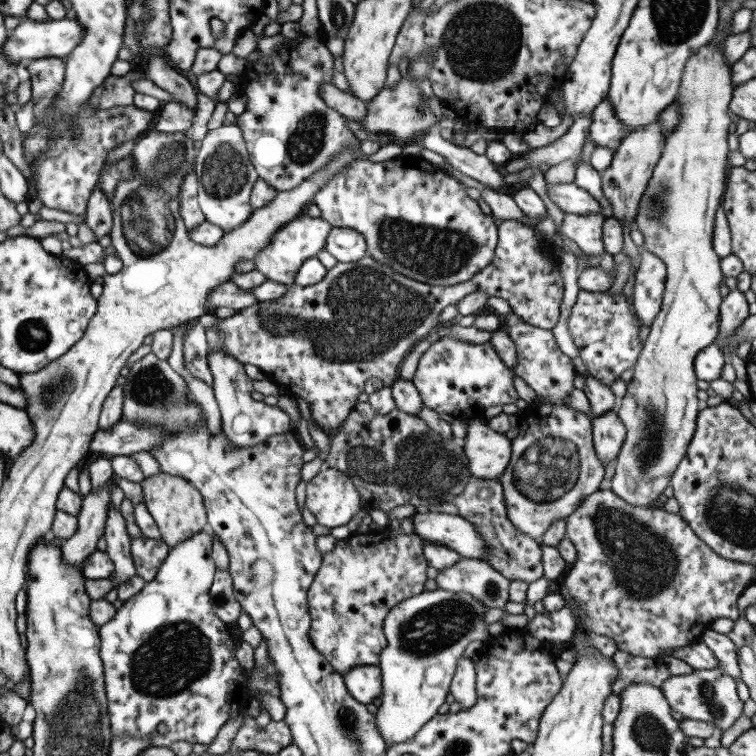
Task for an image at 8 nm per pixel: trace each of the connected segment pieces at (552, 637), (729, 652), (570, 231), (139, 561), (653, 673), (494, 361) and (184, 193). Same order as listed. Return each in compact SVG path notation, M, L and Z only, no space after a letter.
M565 604L554 612L545 611L542 614L537 612L534 618L528 621L527 628L529 634L538 640L568 643L573 637L575 622L575 616Z
M708 628L701 636L700 640L707 644L707 647L714 653L720 670L723 674L732 679L740 677L739 658L737 655L736 643L728 636L723 635Z
M566 213L561 223L560 232L576 242L578 248L590 257L603 255L605 252L602 227L605 221L601 214Z
M142 534L140 538L132 539L131 559L136 565L136 575L146 582L154 580L160 565L169 553L169 549L169 546L162 540L148 538Z
M618 648L611 657L618 668L618 677L613 684L614 695L619 695L627 686L637 682L653 684L661 689L665 681L672 677L668 666L659 658L644 658Z
M446 335L431 343L430 348L420 357L413 383L418 390L424 405L436 413L446 413L463 422L484 418L486 409L492 406L503 406L516 403L518 395L514 390L515 372L508 368L499 354L493 349L492 343L473 344L459 340L454 335Z
M194 169L188 171L180 185L180 216L185 222L187 232L191 232L201 222L206 220L205 214L200 210L198 202L199 183L197 172Z

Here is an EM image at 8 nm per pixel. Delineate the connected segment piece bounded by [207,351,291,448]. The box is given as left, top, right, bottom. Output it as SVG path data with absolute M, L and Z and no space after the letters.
M210 351L207 355L207 363L211 373L213 374L213 390L214 395L220 409L221 428L224 436L228 438L228 442L233 444L234 448L248 448L262 444L266 438L272 438L274 434L286 434L290 429L290 416L284 410L278 407L268 406L264 402L256 402L251 398L253 393L253 380L246 375L244 365L237 358L234 358L226 351Z

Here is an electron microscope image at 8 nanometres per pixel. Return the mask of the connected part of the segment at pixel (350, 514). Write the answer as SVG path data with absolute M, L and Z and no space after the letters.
M324 468L307 482L305 505L316 516L318 525L333 529L347 525L363 508L363 502L352 478L332 468Z

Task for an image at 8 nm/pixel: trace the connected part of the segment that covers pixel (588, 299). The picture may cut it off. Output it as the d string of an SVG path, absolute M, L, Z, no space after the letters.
M580 290L576 303L572 306L568 318L568 330L578 354L590 375L611 386L621 378L622 372L632 368L638 360L643 343L640 343L641 322L630 301L622 292L588 292Z

